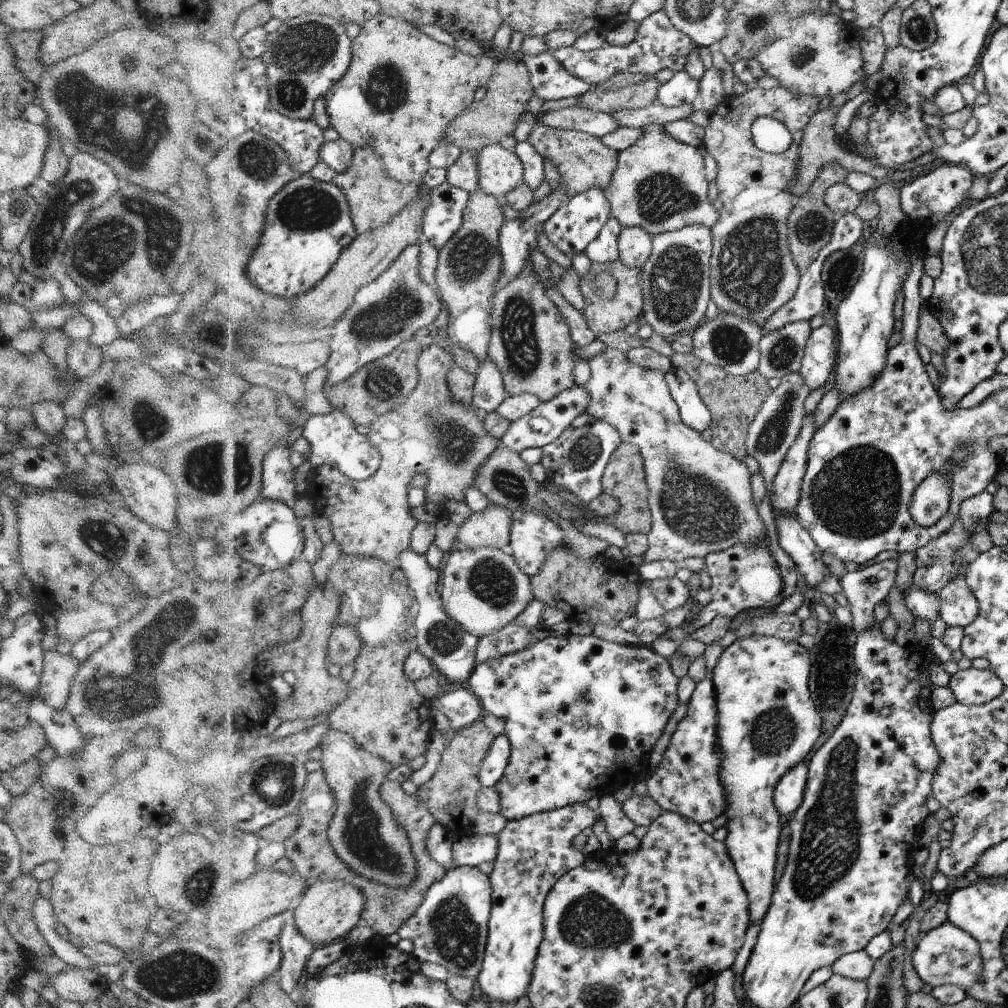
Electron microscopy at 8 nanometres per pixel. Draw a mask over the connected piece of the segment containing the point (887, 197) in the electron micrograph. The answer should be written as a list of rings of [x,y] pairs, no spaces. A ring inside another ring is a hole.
[[[889,182],[882,184],[871,194],[870,198],[880,207],[880,213],[877,215],[876,236],[896,236],[898,230],[900,230],[900,224],[905,220],[900,197],[903,186],[903,182]]]

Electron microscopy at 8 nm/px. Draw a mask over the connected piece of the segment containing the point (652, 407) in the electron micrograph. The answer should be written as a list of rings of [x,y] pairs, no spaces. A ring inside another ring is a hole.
[[[609,347],[588,363],[591,378],[584,388],[590,400],[584,413],[614,425],[622,442],[628,441],[642,452],[649,489],[648,502],[651,517],[654,518],[654,526],[647,538],[649,548],[644,554],[645,563],[668,560],[680,566],[688,557],[705,558],[734,544],[760,545],[765,540],[769,541],[767,529],[757,512],[751,475],[746,464],[731,454],[716,450],[711,442],[702,438],[700,432],[684,424],[664,372],[641,368],[633,364],[625,352]]]

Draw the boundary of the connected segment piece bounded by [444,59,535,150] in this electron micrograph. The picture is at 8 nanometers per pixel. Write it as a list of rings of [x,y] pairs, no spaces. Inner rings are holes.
[[[502,59],[497,62],[493,76],[486,86],[486,96],[472,107],[447,132],[444,144],[457,145],[460,149],[476,149],[491,144],[498,144],[502,136],[511,136],[525,114],[527,102],[535,95],[530,85],[530,73],[519,60]]]

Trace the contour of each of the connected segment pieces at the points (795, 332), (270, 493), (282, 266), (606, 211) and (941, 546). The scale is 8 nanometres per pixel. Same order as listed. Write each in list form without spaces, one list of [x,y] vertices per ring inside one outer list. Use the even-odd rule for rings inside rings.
[[[801,319],[785,325],[782,329],[763,334],[759,343],[759,374],[766,379],[782,379],[788,374],[799,372],[812,332],[809,321]]]
[[[288,443],[280,444],[265,461],[264,491],[262,499],[283,501],[290,505],[297,502],[296,468],[290,462],[293,450]]]
[[[310,174],[288,184],[275,197],[267,216],[267,228],[260,237],[260,246],[251,261],[249,274],[251,280],[265,292],[290,300],[316,289],[359,236],[347,193],[338,184],[315,180]]]
[[[593,187],[587,191],[568,198],[565,204],[542,226],[546,238],[567,257],[581,254],[599,239],[600,232],[610,218],[611,204],[606,199],[601,187]]]
[[[959,516],[950,532],[933,539],[915,552],[917,568],[913,584],[920,589],[938,593],[954,581],[961,572],[959,551],[971,540]]]

